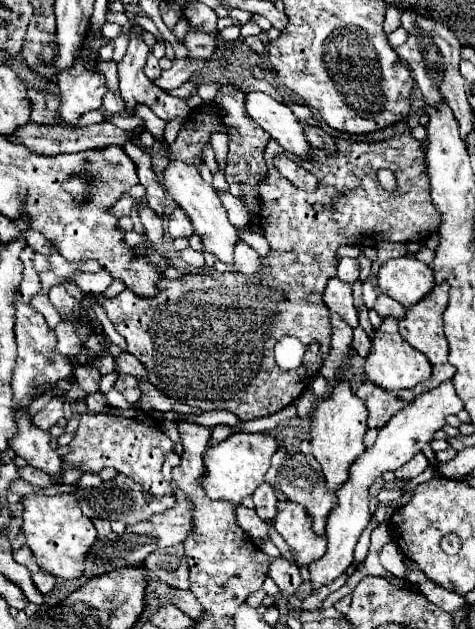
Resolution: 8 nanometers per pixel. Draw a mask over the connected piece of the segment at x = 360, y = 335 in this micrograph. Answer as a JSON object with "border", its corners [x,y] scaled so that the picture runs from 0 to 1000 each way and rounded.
{"border":[[[754,518],[754,521],[745,521],[745,537],[741,537],[741,550],[745,550],[745,556],[749,556],[749,563],[754,566],[771,566],[775,560],[779,560],[779,537],[771,534],[771,528]]]}

